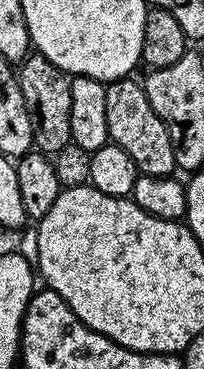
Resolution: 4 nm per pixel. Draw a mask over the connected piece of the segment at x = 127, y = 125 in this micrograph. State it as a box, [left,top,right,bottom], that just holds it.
[106,76,176,177]

